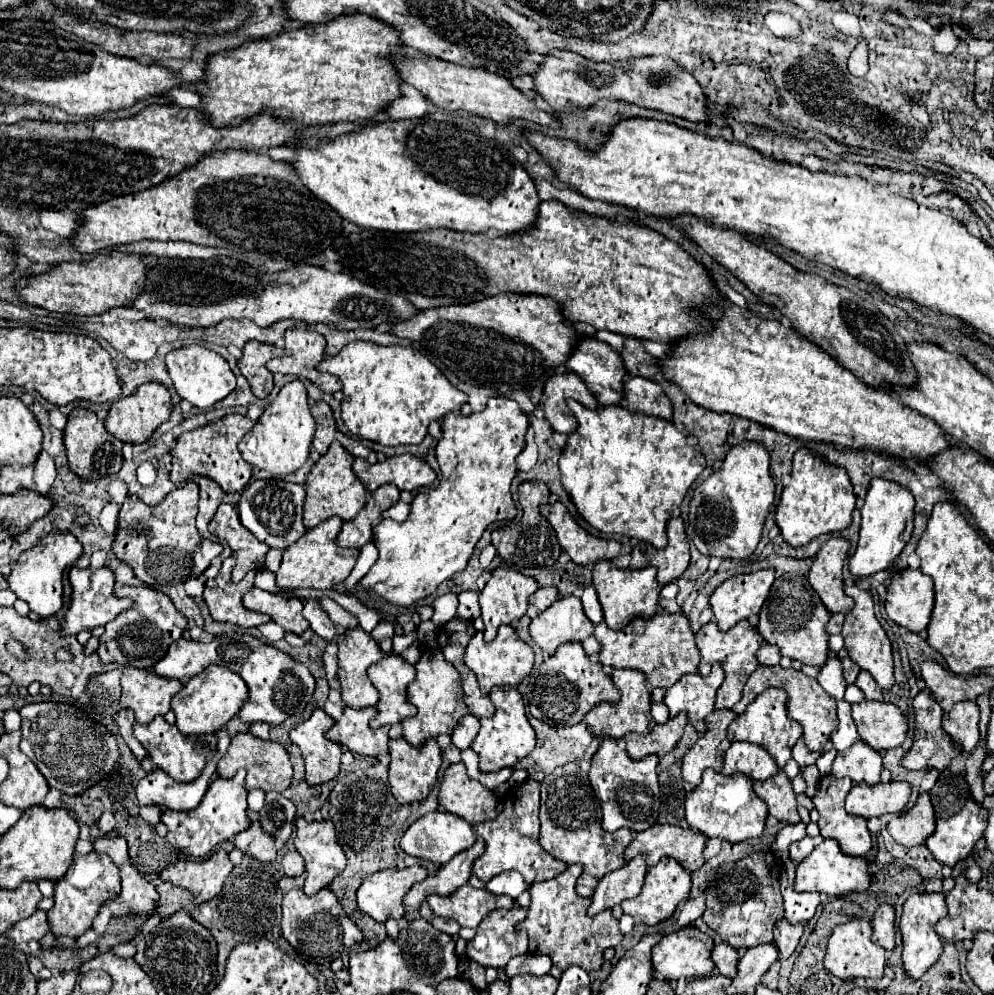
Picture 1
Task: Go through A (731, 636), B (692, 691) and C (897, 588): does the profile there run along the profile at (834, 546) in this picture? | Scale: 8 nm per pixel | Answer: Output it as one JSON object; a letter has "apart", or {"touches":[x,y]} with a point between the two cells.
{"A":"apart","B":"apart","C":"apart"}

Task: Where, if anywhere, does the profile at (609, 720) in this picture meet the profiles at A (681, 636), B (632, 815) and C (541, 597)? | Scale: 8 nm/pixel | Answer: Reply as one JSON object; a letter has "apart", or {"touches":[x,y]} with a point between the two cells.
{"A":{"touches":[638,671]},"B":{"touches":[611,737]},"C":"apart"}

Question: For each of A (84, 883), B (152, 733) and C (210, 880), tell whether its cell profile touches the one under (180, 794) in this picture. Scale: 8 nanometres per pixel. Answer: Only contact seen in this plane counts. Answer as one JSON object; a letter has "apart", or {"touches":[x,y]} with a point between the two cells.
{"A":"apart","B":{"touches":[181,781]},"C":"apart"}

